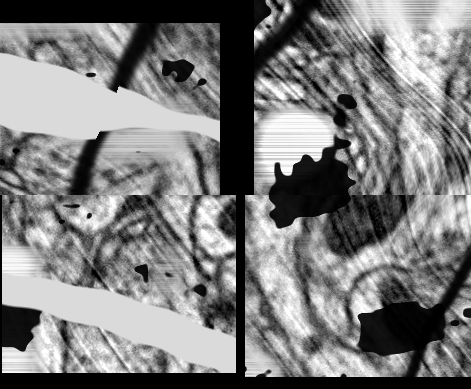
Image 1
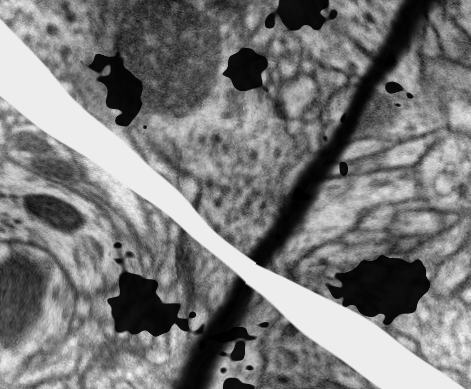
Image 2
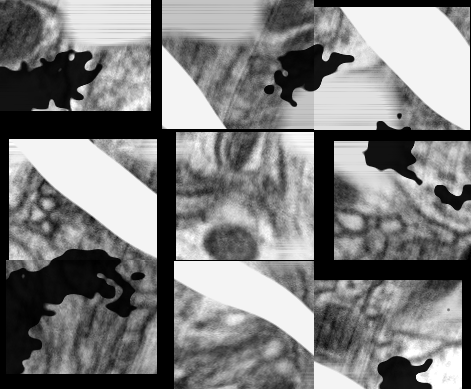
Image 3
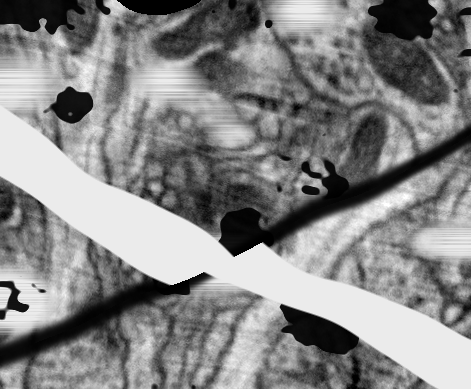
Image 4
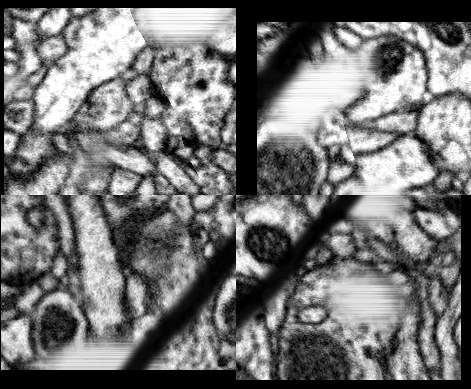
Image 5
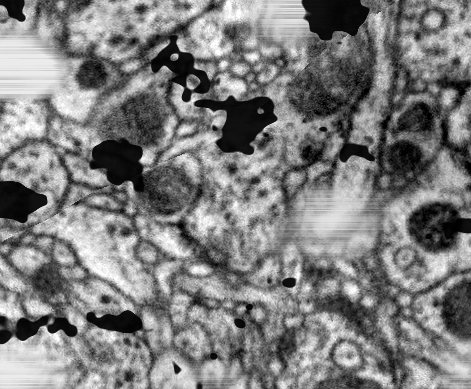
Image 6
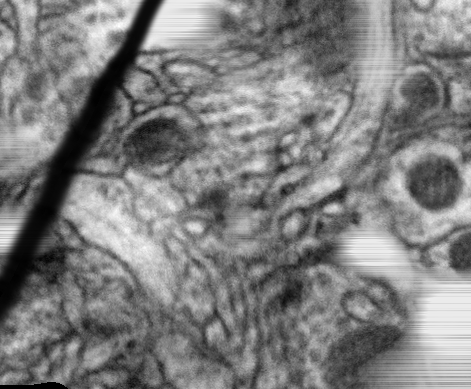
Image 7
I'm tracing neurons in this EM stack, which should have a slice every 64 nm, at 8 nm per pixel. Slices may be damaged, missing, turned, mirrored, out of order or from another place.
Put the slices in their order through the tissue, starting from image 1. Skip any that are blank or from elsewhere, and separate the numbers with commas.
1, 4, 3, 5, 7, 6, 2

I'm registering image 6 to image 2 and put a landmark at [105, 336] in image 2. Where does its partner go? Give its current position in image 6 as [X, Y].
[370, 308]

